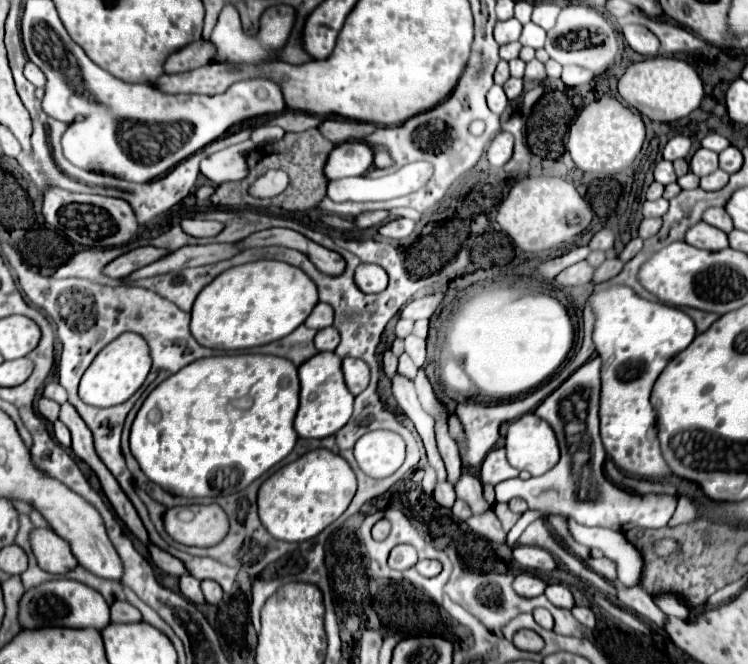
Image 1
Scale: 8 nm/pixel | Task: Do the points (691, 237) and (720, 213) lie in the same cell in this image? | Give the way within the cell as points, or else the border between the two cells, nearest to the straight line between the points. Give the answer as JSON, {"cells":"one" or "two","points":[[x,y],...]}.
{"cells":"two","points":[[702,221],[707,222],[708,224],[710,224],[710,226],[723,230],[728,235]]}

